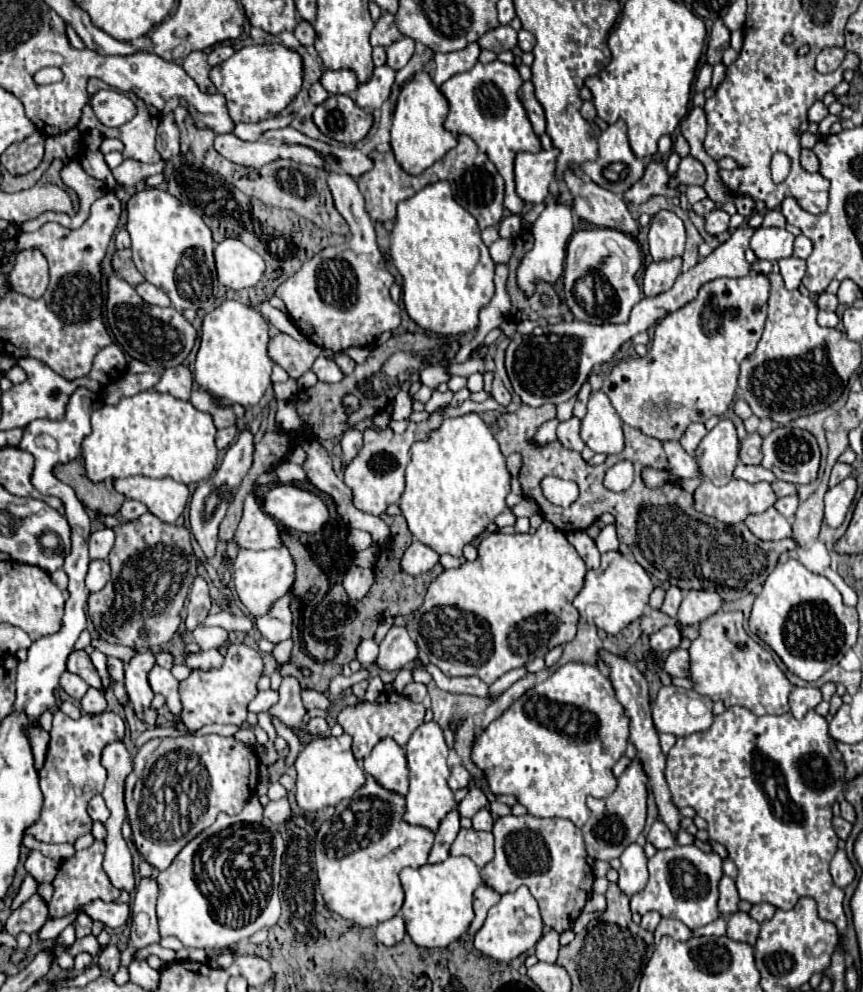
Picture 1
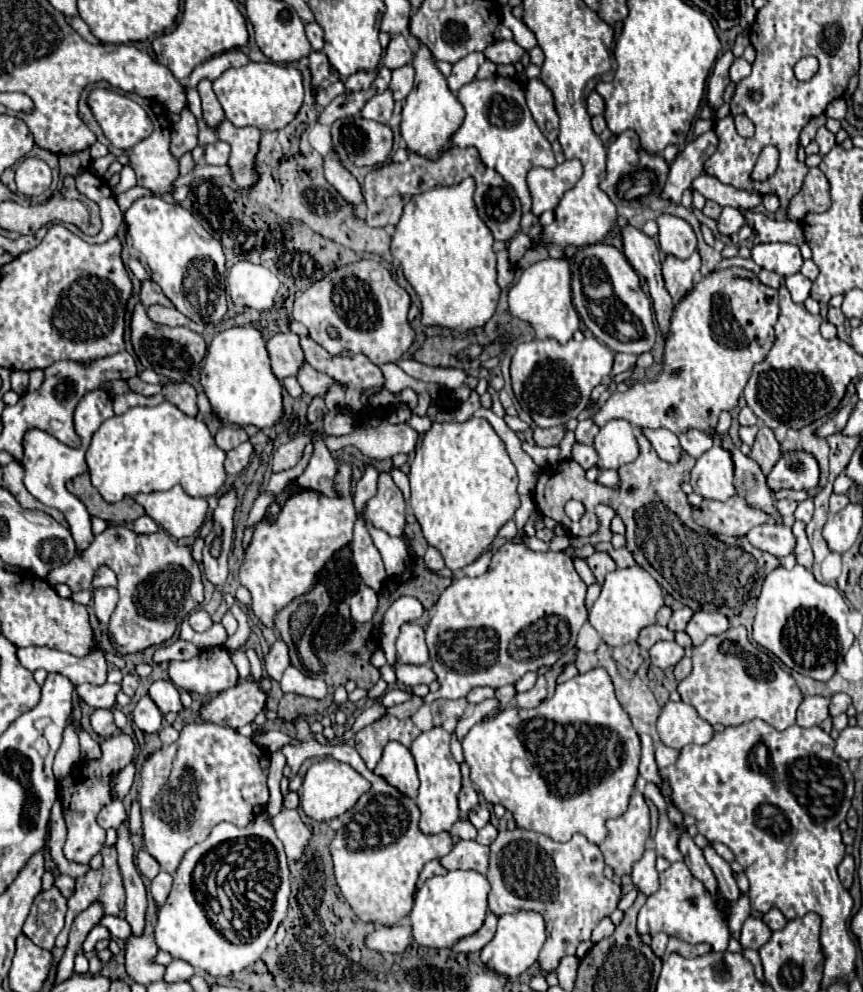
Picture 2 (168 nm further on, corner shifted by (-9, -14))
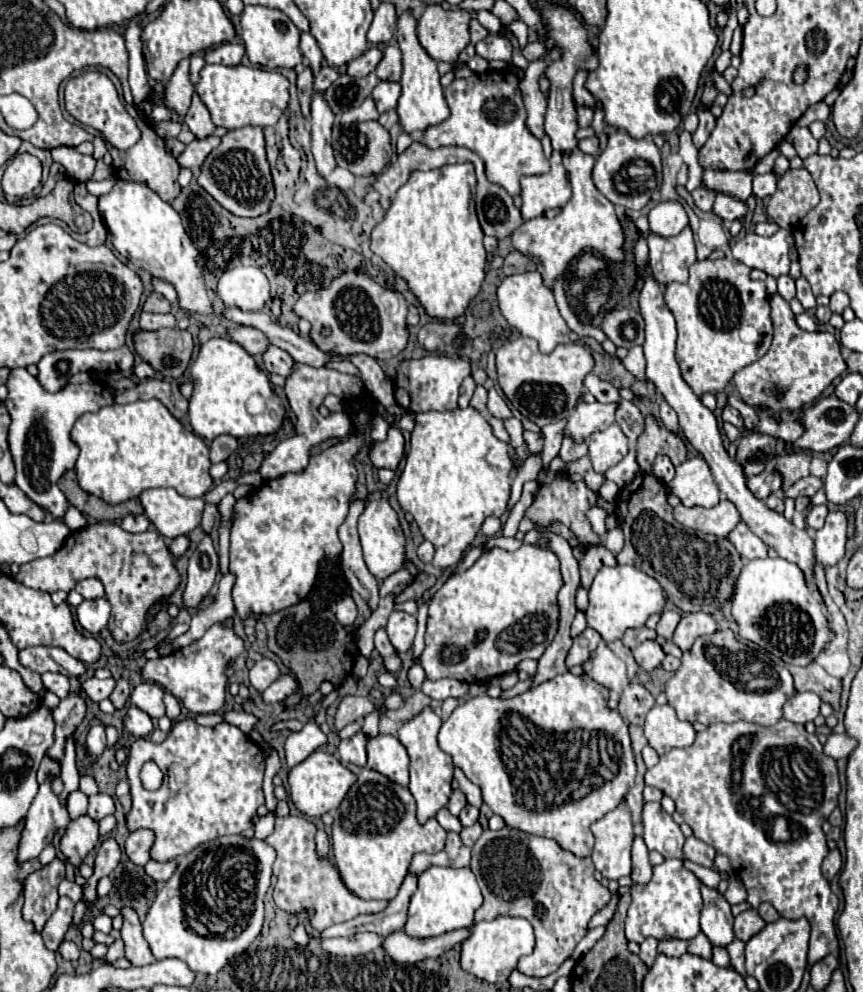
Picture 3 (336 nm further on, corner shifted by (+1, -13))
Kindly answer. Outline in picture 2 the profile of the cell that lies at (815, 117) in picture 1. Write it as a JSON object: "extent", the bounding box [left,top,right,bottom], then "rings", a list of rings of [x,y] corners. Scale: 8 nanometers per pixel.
{"extent":[816,126,836,156],"rings":[[[822,126],[822,128],[818,128],[816,142],[820,146],[820,156],[824,156],[832,146],[836,146],[836,136],[826,126]]]}

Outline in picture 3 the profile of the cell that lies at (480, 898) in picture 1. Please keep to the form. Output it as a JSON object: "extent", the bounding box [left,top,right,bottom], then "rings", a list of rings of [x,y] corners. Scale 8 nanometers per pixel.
{"extent":[382,929,466,963],"rings":[[[400,929],[400,931],[392,931],[384,939],[382,947],[396,963],[420,963],[430,957],[440,957],[456,943],[462,943],[462,939],[466,939],[466,929],[450,931],[428,939],[414,939]]]}

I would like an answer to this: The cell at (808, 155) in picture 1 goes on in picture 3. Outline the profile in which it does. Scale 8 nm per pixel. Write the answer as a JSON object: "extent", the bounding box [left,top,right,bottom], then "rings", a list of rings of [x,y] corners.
{"extent":[766,169,818,231],"rings":[[[790,169],[778,179],[778,189],[766,205],[768,217],[782,229],[792,231],[798,221],[818,205],[818,189],[806,169]]]}

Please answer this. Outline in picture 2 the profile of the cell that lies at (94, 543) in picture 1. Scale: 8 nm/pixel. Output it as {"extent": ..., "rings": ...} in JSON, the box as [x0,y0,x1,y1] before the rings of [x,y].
{"extent":[92,566,116,588],"rings":[[[100,566],[98,572],[94,574],[94,580],[92,580],[92,586],[94,588],[102,588],[102,586],[116,586],[116,574],[110,566]]]}

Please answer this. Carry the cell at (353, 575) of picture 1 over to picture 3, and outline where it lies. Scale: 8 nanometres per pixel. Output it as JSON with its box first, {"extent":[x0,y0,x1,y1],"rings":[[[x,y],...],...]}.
{"extent":[336,597,356,627],"rings":[[[344,597],[338,601],[336,605],[336,619],[340,625],[344,627],[350,627],[354,625],[354,619],[356,619],[356,605],[352,601],[352,597]]]}

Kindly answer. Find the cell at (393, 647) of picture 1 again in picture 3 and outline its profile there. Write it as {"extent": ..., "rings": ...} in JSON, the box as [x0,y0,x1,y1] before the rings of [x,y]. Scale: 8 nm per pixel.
{"extent":[386,611,416,653],"rings":[[[392,611],[386,623],[386,631],[396,651],[400,653],[410,651],[416,635],[416,615],[410,615],[404,611]]]}

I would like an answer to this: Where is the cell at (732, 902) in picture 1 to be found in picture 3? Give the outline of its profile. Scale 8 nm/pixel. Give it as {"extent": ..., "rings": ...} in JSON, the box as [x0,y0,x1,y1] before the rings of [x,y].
{"extent":[684,837,716,867],"rings":[[[688,837],[684,843],[684,859],[690,859],[692,863],[698,863],[702,867],[712,867],[714,855],[716,855],[716,851],[708,843],[704,843],[696,837]]]}

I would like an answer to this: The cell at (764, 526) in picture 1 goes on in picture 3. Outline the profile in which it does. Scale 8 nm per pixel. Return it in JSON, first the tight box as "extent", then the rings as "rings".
{"extent":[728,521,768,561],"rings":[[[742,521],[728,533],[728,541],[736,547],[742,561],[750,561],[750,559],[768,555],[768,547],[762,543],[762,539],[758,539]]]}

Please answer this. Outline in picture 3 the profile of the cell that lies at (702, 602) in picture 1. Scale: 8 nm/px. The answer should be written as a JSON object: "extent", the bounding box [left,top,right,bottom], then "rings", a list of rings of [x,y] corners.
{"extent":[672,613,716,651],"rings":[[[686,613],[680,619],[672,641],[682,651],[688,651],[694,645],[696,637],[710,635],[710,633],[716,633],[716,621],[712,615],[708,615],[708,613]]]}

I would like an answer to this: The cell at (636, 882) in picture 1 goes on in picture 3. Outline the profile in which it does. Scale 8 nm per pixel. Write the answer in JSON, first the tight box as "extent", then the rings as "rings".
{"extent":[632,837,652,883],"rings":[[[634,837],[632,845],[632,881],[634,883],[648,883],[652,877],[652,865],[648,861],[648,849],[642,837]]]}

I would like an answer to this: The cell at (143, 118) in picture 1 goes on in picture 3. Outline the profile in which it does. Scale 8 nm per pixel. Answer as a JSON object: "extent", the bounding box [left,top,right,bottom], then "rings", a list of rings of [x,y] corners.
{"extent":[110,105,180,203],"rings":[[[128,105],[128,107],[130,107],[130,115],[134,117],[134,121],[136,121],[136,125],[138,125],[142,137],[140,137],[140,141],[138,141],[136,145],[132,145],[132,147],[126,149],[126,151],[110,149],[110,151],[112,151],[112,157],[114,157],[114,163],[112,163],[114,173],[116,173],[118,177],[122,177],[122,179],[148,183],[148,187],[154,189],[164,201],[172,203],[172,201],[180,195],[180,185],[178,185],[178,169],[180,169],[180,165],[178,165],[178,161],[176,161],[172,155],[166,153],[164,139],[156,135],[156,131],[154,131],[154,127],[150,125],[150,121],[144,119],[144,117],[140,117],[140,115],[136,113],[134,105]]]}

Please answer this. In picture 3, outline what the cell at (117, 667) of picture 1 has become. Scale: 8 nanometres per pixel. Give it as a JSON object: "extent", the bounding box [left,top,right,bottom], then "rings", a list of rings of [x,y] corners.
{"extent":[110,679,130,709],"rings":[[[118,679],[116,689],[114,689],[114,691],[112,691],[112,695],[110,695],[112,705],[114,705],[116,709],[122,709],[122,707],[126,707],[128,697],[130,697],[130,687],[128,687],[128,683],[126,683],[124,679]]]}

